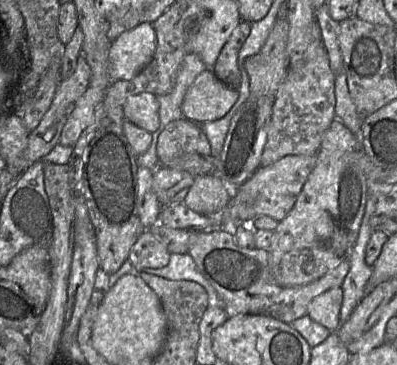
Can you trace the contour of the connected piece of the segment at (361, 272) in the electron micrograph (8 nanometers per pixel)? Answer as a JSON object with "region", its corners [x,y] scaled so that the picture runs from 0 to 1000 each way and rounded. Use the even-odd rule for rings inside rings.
{"region":[[[912,608],[902,655],[879,701],[882,737],[859,781],[864,825],[856,849],[856,890],[879,874],[919,811],[922,781],[940,751],[940,732],[927,729],[919,712],[922,674],[940,633],[927,608]]]}

